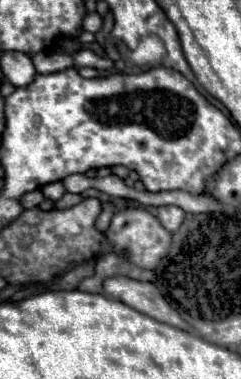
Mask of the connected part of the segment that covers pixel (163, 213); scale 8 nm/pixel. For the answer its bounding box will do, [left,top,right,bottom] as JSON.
[157,205,181,233]

